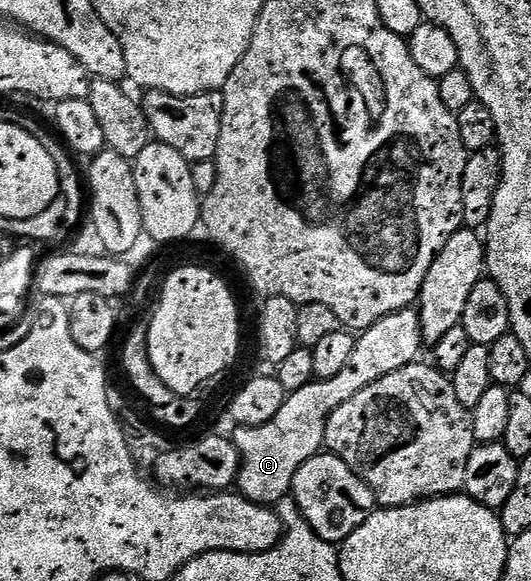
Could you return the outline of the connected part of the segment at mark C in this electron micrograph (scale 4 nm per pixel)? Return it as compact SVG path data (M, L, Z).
M414 308L403 309L383 317L376 325L358 334L351 363L328 381L318 379L290 394L277 415L265 425L236 428L233 433L239 449L241 464L237 489L256 505L274 506L283 496L292 492L297 471L311 457L316 457L325 445L327 419L333 411L353 399L367 385L382 377L401 371L406 365L416 364L419 348L424 348L423 332L419 329L419 315Z

